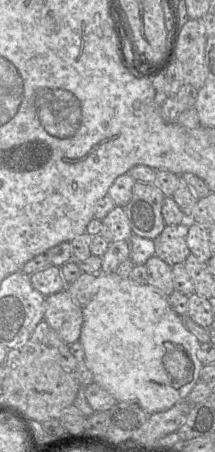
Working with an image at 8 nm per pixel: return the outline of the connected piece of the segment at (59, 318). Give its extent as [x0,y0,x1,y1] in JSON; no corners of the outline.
[44,290,83,345]

